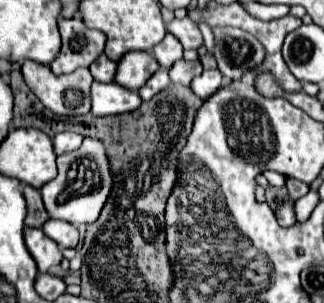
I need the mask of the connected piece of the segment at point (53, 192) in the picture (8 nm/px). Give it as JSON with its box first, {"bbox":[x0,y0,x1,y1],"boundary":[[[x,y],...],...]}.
{"bbox":[41,152,113,226],"boundary":[[[73,152],[57,156],[59,174],[55,180],[47,182],[41,188],[45,208],[51,218],[65,220],[69,224],[75,224],[75,226],[93,224],[93,222],[97,222],[97,218],[113,190],[113,174],[105,174],[105,166],[101,166],[103,184],[99,190],[95,190],[95,192],[91,190],[89,194],[77,194],[77,198],[73,198],[73,194],[69,194],[69,198],[61,198],[61,194],[65,194],[65,190],[69,190],[67,172],[69,172],[71,164],[73,164]]]}

